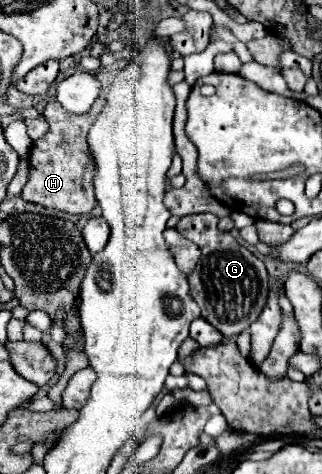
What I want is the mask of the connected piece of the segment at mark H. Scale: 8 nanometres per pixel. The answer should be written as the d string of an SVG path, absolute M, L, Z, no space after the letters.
M102 100L92 106L90 112L82 116L68 114L58 102L48 102L44 108L44 116L50 124L50 130L34 142L28 164L30 178L22 190L22 198L26 202L36 202L46 208L56 208L68 214L88 214L96 206L96 196L92 188L92 156L88 156L88 128L94 124L98 112L102 108Z

